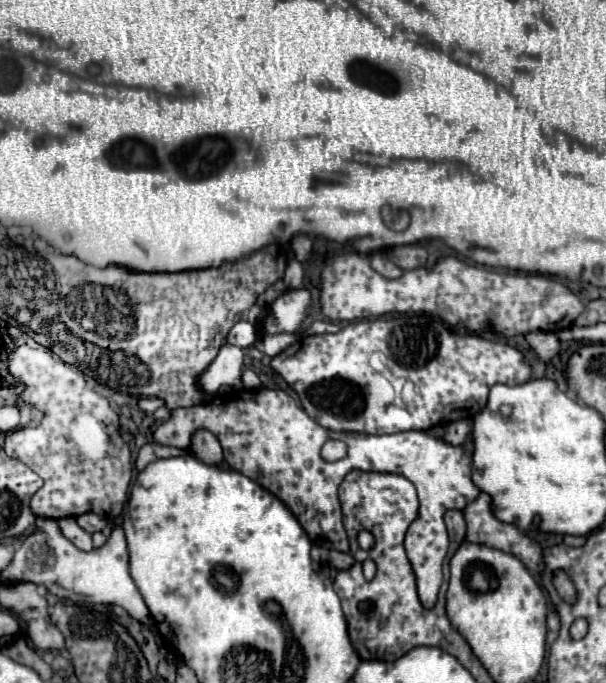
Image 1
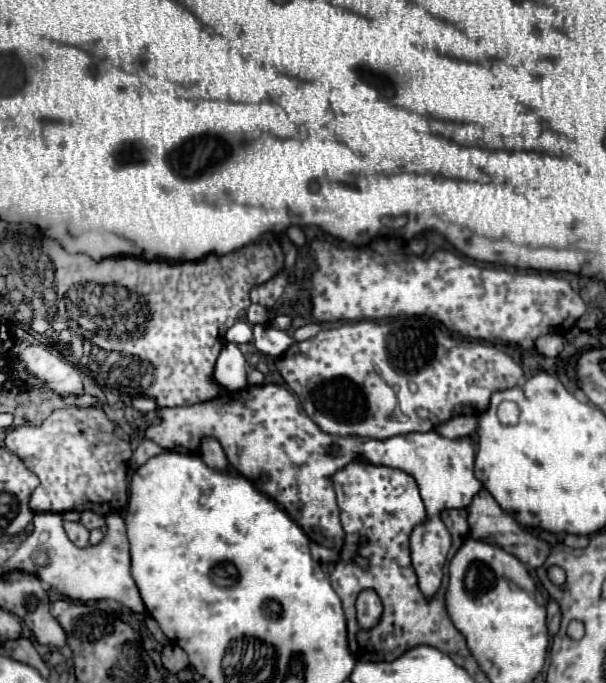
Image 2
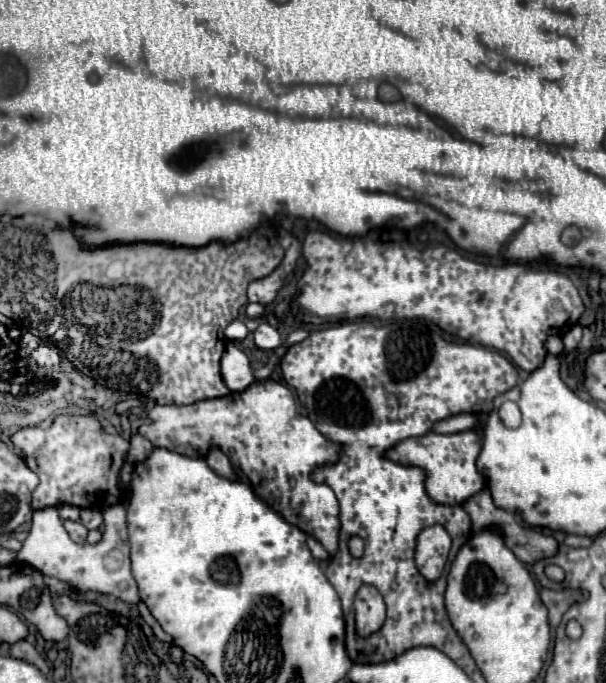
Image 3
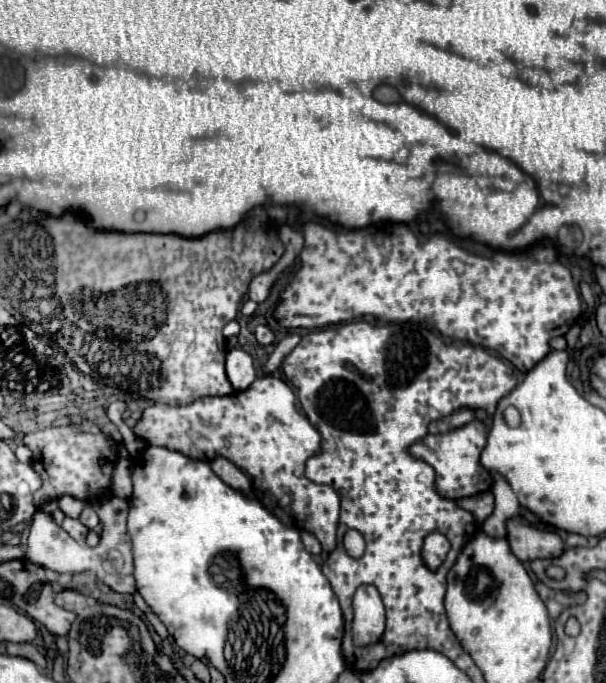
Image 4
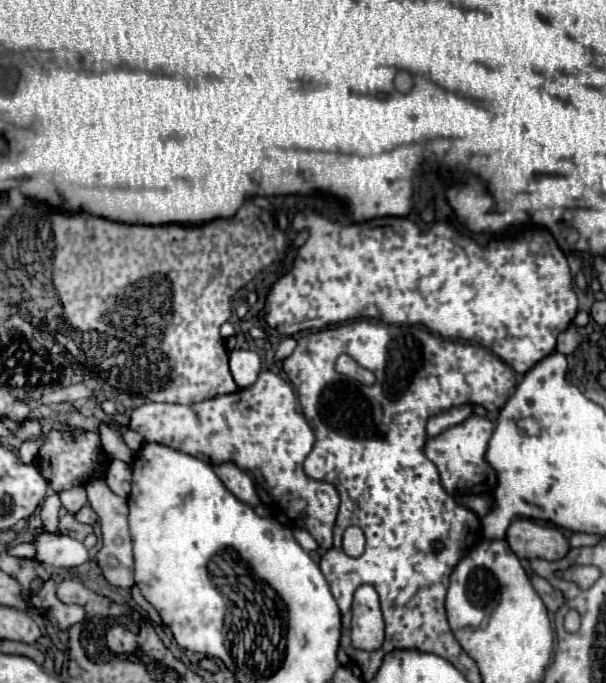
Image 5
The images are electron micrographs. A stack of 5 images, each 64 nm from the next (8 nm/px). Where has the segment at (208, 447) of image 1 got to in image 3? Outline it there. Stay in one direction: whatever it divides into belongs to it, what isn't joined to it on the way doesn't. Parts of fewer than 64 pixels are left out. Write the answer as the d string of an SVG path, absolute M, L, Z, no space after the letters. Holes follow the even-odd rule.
M212 448L212 450L210 450L206 462L208 462L208 466L210 466L218 476L224 476L224 478L228 478L228 480L238 480L238 474L234 472L230 460L228 460L218 448Z

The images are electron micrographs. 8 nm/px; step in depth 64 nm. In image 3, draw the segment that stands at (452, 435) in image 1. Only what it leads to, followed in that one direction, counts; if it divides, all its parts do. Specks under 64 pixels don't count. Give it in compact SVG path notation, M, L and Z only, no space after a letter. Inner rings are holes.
M456 414L456 416L450 416L450 418L438 420L432 426L432 432L456 434L456 432L464 432L464 430L474 428L474 424L476 424L476 416L474 414Z

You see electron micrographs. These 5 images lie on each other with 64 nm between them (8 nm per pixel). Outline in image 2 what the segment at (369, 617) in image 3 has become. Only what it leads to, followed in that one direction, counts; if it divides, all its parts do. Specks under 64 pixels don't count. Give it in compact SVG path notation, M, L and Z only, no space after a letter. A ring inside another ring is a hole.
M363 590L356 599L358 624L364 630L374 628L382 616L382 602L374 590Z

